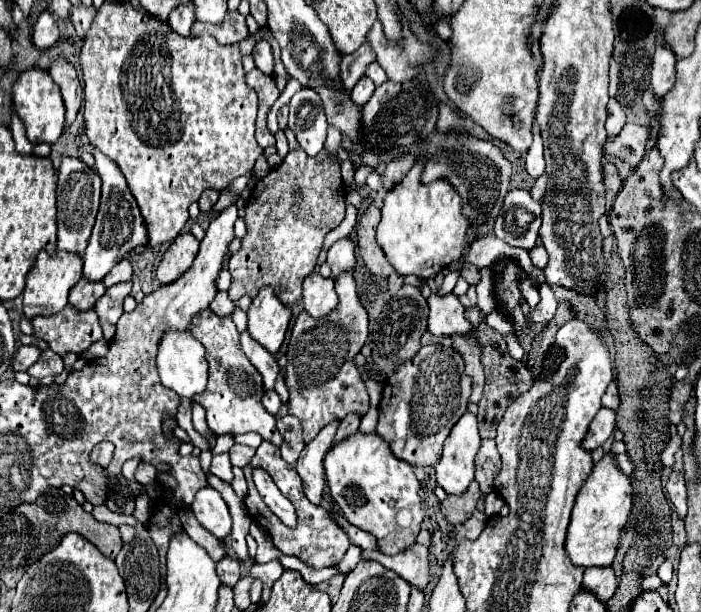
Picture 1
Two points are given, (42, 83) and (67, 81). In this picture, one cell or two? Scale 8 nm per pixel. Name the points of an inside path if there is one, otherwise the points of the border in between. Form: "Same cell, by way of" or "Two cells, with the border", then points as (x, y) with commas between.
Two cells, with the border (48, 70), (50, 72), (50, 75), (52, 76), (52, 79), (58, 84), (58, 87), (60, 88), (62, 101), (65, 107), (64, 130)

